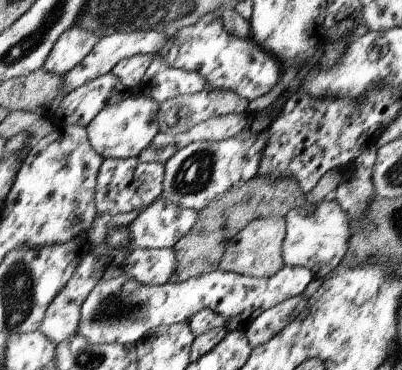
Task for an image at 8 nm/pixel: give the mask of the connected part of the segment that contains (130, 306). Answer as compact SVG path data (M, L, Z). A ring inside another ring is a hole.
M285 265L270 278L242 276L217 269L180 284L167 281L160 286L144 286L123 273L109 281L99 280L81 306L78 332L92 344L120 343L129 346L150 329L188 322L198 310L207 308L223 315L223 326L228 332L246 329L250 321L266 309L301 296L314 278L314 273L303 266Z

